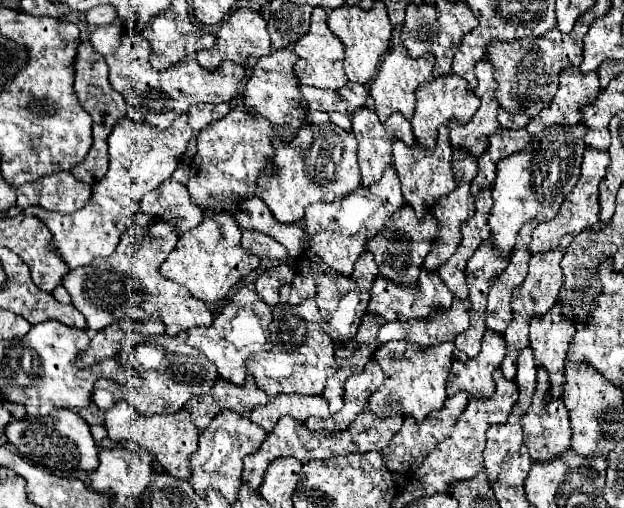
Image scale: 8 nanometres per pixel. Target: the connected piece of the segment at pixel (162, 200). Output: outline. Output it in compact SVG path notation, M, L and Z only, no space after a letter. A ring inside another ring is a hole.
M172 177L142 199L140 211L172 223L180 233L198 227L204 217L200 215L200 209L188 199L186 187Z

